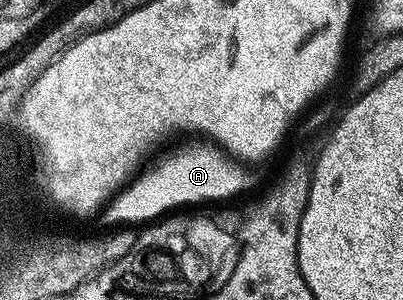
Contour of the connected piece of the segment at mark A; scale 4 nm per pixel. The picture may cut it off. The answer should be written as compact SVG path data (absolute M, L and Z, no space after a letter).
M197 142L195 146L189 146L179 150L176 154L165 157L155 168L146 169L140 173L131 183L127 184L120 192L113 197L102 211L101 219L109 225L109 228L122 228L128 226L141 226L152 223L173 211L182 209L181 206L191 204L203 204L205 202L219 202L229 200L237 195L241 196L251 191L257 184L254 176L247 172L238 161L233 160L226 153L221 151L214 144Z

